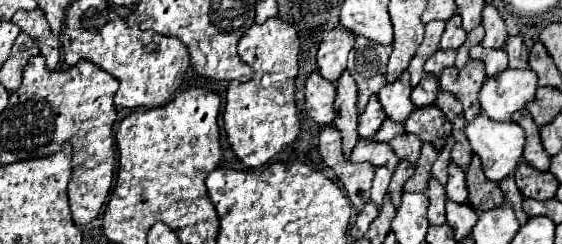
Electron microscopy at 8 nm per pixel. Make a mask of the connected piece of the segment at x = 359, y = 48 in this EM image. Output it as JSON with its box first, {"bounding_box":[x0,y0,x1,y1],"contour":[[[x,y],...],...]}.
{"bounding_box":[347,37,391,113],"contour":[[[355,37],[355,47],[349,53],[349,65],[347,71],[357,83],[359,89],[359,113],[365,111],[367,101],[371,95],[377,95],[383,85],[387,85],[385,73],[387,73],[387,59],[391,55],[391,45],[379,45],[371,43],[371,39]]]}

